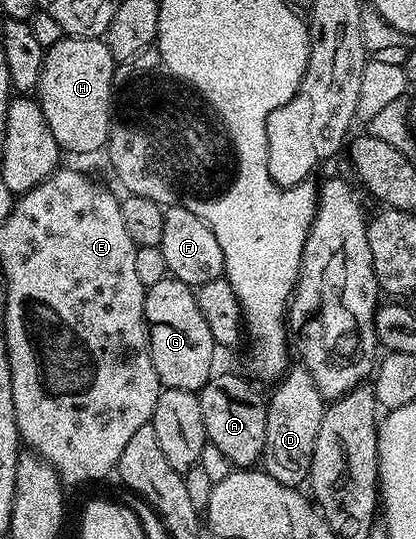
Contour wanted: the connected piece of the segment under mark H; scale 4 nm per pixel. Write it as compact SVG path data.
M65 36L43 51L37 101L45 112L45 124L53 132L60 151L95 154L104 149L113 125L111 85L116 85L117 63L102 37Z

